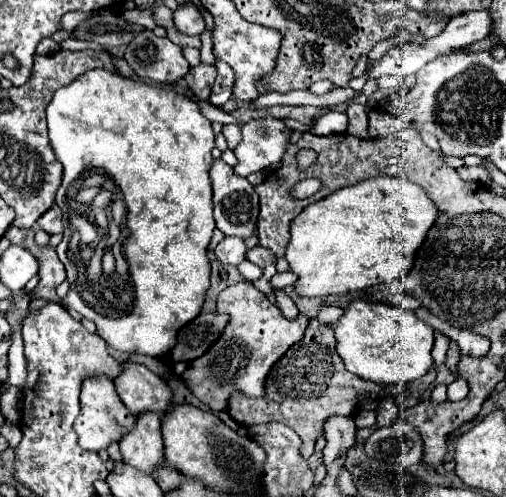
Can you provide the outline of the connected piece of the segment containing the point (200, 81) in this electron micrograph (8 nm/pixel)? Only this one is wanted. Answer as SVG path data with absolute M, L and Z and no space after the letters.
M199 63L197 67L193 67L193 69L185 75L185 81L187 81L187 85L193 89L193 93L195 93L197 99L207 101L209 95L211 95L211 87L213 87L215 77L217 77L217 69L215 69L213 65Z

